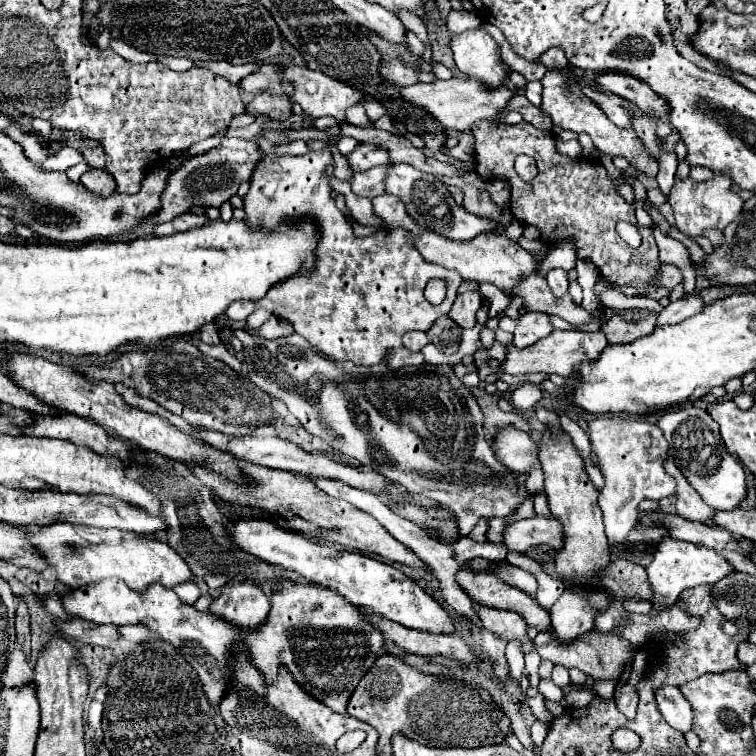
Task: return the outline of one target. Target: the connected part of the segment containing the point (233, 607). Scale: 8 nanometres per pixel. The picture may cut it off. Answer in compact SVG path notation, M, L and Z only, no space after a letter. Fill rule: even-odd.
M236 582L222 588L210 604L210 612L228 618L242 628L260 626L270 610L270 598L256 582Z

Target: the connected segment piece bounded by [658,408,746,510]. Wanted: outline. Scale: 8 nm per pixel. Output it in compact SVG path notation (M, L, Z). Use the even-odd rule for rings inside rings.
M682 408L666 412L658 426L668 440L668 454L678 462L684 478L702 496L702 500L714 510L736 510L746 498L746 474L742 462L738 462L724 446L718 424L702 408Z

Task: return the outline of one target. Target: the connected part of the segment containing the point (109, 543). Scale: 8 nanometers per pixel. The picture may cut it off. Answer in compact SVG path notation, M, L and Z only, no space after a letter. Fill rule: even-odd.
M54 522L50 526L42 526L38 532L30 532L28 542L44 554L46 562L56 570L57 579L70 588L84 586L86 582L94 580L98 582L106 576L124 580L132 590L144 590L152 582L174 588L180 582L194 580L182 556L176 554L166 542L124 530L86 528L70 522Z

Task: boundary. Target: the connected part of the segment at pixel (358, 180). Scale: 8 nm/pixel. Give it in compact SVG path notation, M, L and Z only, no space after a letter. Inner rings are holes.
M370 168L364 172L354 172L350 184L352 184L352 192L356 196L364 196L364 198L374 198L384 194L384 186L382 186L382 178L386 176L388 168Z

